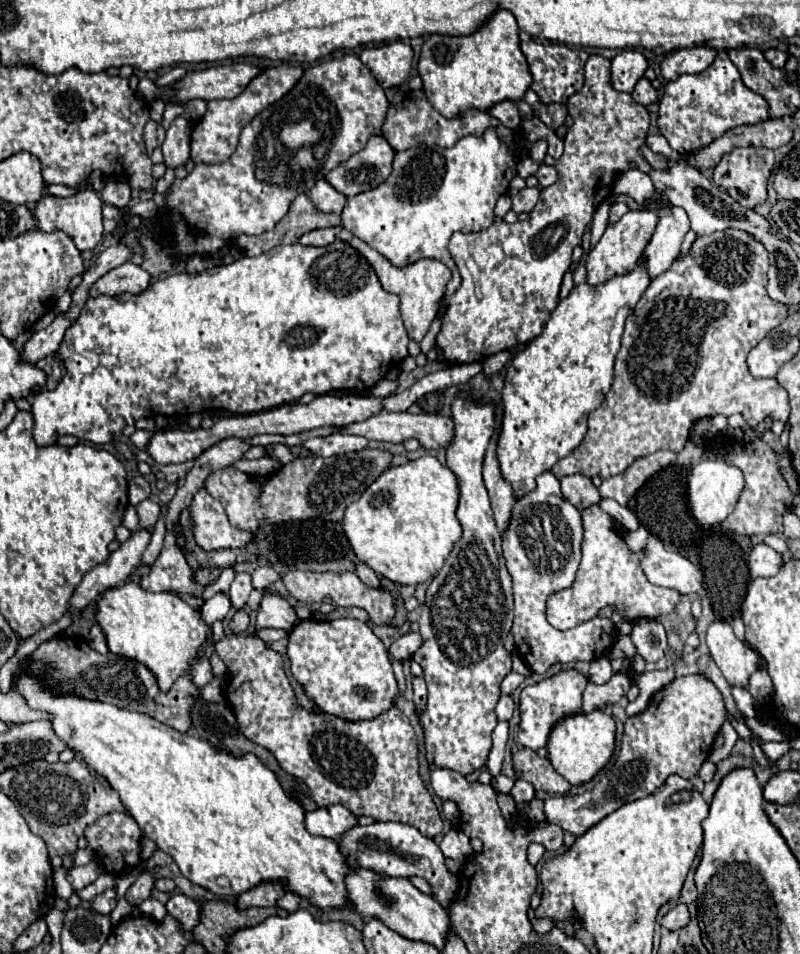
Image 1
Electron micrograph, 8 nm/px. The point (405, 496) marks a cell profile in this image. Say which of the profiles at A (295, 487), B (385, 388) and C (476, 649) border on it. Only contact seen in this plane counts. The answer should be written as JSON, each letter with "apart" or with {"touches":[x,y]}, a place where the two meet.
{"A":{"touches":[363,492]},"B":"apart","C":{"touches":[455,517]}}

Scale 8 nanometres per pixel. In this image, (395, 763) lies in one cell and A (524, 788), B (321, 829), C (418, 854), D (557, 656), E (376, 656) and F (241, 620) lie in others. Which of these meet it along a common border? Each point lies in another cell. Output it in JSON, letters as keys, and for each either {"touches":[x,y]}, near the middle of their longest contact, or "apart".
{"A":"apart","B":{"touches":[342,806]},"C":{"touches":[409,825]},"D":"apart","E":{"touches":[354,721]},"F":{"touches":[239,634]}}

